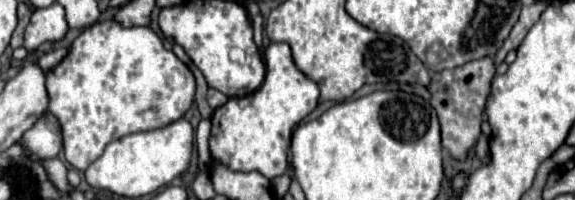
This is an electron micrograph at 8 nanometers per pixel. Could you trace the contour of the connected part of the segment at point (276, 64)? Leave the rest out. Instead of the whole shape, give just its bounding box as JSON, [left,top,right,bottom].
[209,42,319,178]

